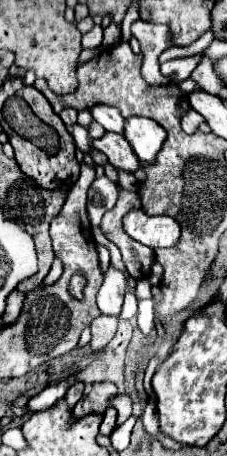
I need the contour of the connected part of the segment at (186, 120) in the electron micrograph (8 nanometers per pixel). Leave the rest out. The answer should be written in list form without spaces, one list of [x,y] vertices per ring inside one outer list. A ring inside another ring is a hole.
[[[192,108],[181,117],[181,127],[187,134],[198,130],[201,123],[205,123],[205,119]]]

